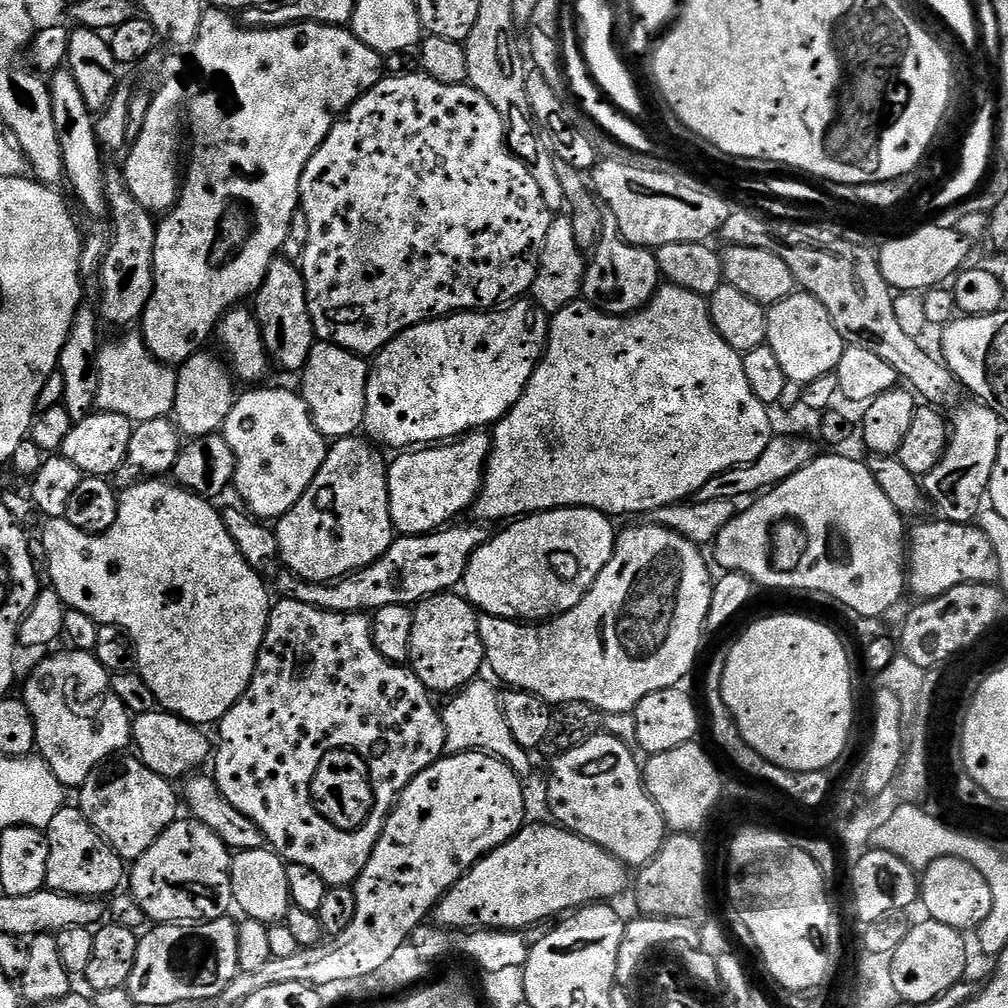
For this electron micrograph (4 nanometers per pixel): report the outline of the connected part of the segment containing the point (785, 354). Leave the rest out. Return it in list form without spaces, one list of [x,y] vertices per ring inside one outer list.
[[[797,290],[785,300],[767,309],[768,339],[766,343],[778,357],[788,380],[806,385],[814,382],[814,378],[822,378],[822,374],[836,371],[838,362],[844,353],[846,342],[834,326],[826,306],[818,302],[810,293]]]

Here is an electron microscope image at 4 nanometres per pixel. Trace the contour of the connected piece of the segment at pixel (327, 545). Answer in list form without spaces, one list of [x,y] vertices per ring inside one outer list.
[[[354,435],[335,441],[329,447],[328,456],[322,462],[318,474],[314,474],[314,482],[310,482],[310,486],[302,494],[302,498],[298,498],[296,505],[286,515],[275,521],[274,531],[278,538],[280,562],[285,569],[288,567],[287,571],[293,576],[299,576],[302,580],[313,580],[315,584],[320,584],[323,580],[339,580],[340,577],[346,576],[350,572],[356,572],[359,568],[365,568],[373,564],[393,542],[394,529],[390,518],[390,510],[388,509],[388,464],[386,460],[380,457],[381,449],[379,447],[373,446],[367,439],[364,439],[365,441],[360,439],[359,435]]]

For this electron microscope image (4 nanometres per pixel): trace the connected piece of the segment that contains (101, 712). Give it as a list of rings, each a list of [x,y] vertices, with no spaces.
[[[67,650],[48,656],[28,676],[22,699],[34,718],[36,747],[58,782],[76,790],[109,758],[132,744],[133,717],[114,694],[110,673],[88,650]]]

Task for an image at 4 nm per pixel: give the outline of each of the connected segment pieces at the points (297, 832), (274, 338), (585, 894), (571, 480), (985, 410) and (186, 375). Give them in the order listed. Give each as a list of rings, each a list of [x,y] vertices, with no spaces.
[[[280,598],[271,605],[268,625],[262,638],[260,653],[256,659],[256,669],[252,681],[246,686],[242,698],[234,702],[232,709],[218,722],[220,728],[220,749],[215,749],[216,772],[214,779],[227,802],[240,810],[257,824],[265,841],[288,864],[310,866],[318,878],[330,886],[352,886],[362,874],[370,854],[384,829],[384,817],[396,805],[396,799],[402,790],[422,770],[445,755],[446,730],[444,717],[432,705],[433,697],[428,687],[416,677],[404,664],[392,664],[372,645],[372,626],[367,615],[359,612],[327,612],[314,606],[306,606],[297,600]]]
[[[277,258],[272,261],[264,284],[254,297],[256,321],[264,335],[268,355],[288,372],[299,373],[310,358],[310,350],[318,337],[312,329],[303,271],[293,261]]]
[[[525,823],[520,829],[518,835],[510,838],[502,846],[498,846],[493,852],[487,853],[480,857],[480,861],[471,868],[459,882],[449,890],[449,892],[440,899],[440,903],[434,909],[434,920],[437,925],[443,926],[445,929],[460,928],[456,930],[528,930],[531,924],[540,924],[543,920],[548,920],[551,916],[559,917],[561,914],[571,913],[573,910],[579,910],[585,906],[591,906],[597,902],[611,901],[611,896],[616,896],[624,887],[629,887],[630,875],[629,869],[620,863],[618,858],[614,858],[606,850],[602,850],[594,842],[590,842],[586,838],[582,838],[578,834],[569,832],[567,828],[557,826],[555,823],[548,824],[532,824]]]
[[[665,283],[657,288],[645,308],[633,312],[631,316],[611,316],[600,312],[593,304],[578,299],[551,317],[544,355],[536,365],[522,398],[518,398],[508,415],[495,425],[492,452],[488,455],[484,482],[474,505],[475,519],[480,522],[512,522],[529,514],[551,512],[554,508],[593,508],[609,518],[617,518],[636,516],[639,512],[651,514],[654,509],[665,508],[667,504],[679,504],[695,497],[700,487],[710,482],[710,478],[739,464],[749,464],[758,459],[774,435],[772,416],[768,412],[771,412],[769,405],[758,402],[754,390],[750,390],[750,378],[746,378],[743,355],[734,351],[722,334],[718,334],[708,313],[708,300],[705,297]]]
[[[983,402],[971,403],[961,403],[955,409],[957,412],[950,416],[948,450],[934,470],[922,480],[927,499],[931,503],[933,500],[940,511],[937,513],[955,524],[972,524],[979,517],[988,495],[990,474],[994,474],[994,462],[998,458],[1002,435],[1000,413]]]
[[[208,350],[195,352],[189,360],[179,365],[176,372],[176,393],[171,415],[176,421],[176,427],[185,437],[195,438],[219,433],[236,401],[238,388],[232,385],[233,373],[229,365],[217,356],[211,356]]]

